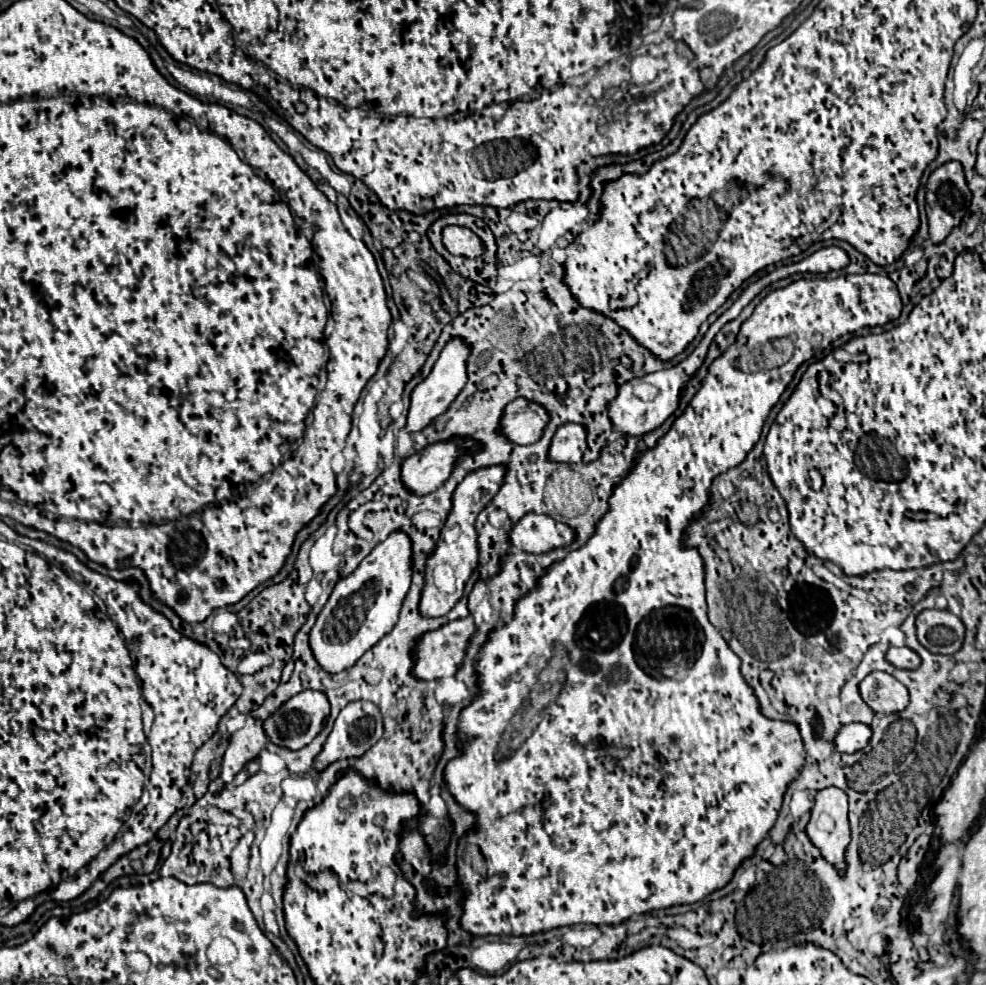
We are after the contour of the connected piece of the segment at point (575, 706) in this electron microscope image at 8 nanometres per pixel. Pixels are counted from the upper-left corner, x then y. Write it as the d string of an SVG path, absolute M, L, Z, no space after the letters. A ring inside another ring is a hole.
M847 274L833 280L797 280L789 284L783 290L775 290L773 294L767 294L753 310L751 318L747 318L733 344L725 350L725 354L719 356L707 370L707 376L701 382L701 388L685 408L685 412L675 418L673 426L665 436L657 440L657 444L645 452L641 452L635 458L635 466L613 486L613 494L609 498L609 510L601 516L601 520L595 524L595 534L579 548L569 552L561 562L553 562L535 582L535 588L529 590L525 596L521 596L515 602L513 618L503 624L495 626L489 634L485 644L481 646L475 660L475 674L479 692L471 700L469 706L465 706L459 714L457 734L459 734L459 756L449 760L443 770L443 780L451 796L467 810L473 812L477 822L475 828L467 830L459 841L457 850L457 878L459 886L465 892L463 898L463 914L461 914L461 928L467 930L473 936L487 936L487 934L509 934L509 936L531 936L539 932L547 932L559 926L569 924L621 924L623 920L631 918L633 914L645 914L651 910L669 908L675 904L693 904L703 900L707 894L723 888L731 878L733 872L741 866L743 860L751 858L755 854L755 848L759 842L767 836L767 832L773 828L777 814L783 804L783 794L787 786L799 776L799 770L805 764L805 750L801 742L801 734L797 724L785 722L785 720L771 720L767 718L761 708L759 700L753 692L753 688L745 682L741 674L741 660L739 656L729 648L729 644L723 640L719 630L709 622L707 618L707 604L705 604L705 566L703 558L697 552L697 548L685 544L685 530L689 528L691 520L695 520L701 510L709 504L709 486L715 476L727 472L729 468L739 466L747 452L755 446L755 442L761 436L761 428L767 420L769 410L777 404L779 396L787 388L787 384L793 380L793 374L797 366L801 366L805 360L809 360L813 354L819 354L825 350L833 340L837 340L843 334L857 332L861 328L873 328L883 326L891 320L897 320L901 314L901 298L897 292L895 282L889 276L881 274ZM775 338L791 338L795 344L795 352L789 362L785 362L779 368L765 370L765 372L753 372L745 374L741 370L735 370L735 360L743 353L750 351L755 346L763 346L769 340ZM555 644L563 644L569 654L569 664L565 664L563 676L551 684L549 690L549 660L553 656ZM539 704L545 704L541 710L541 720L537 722ZM531 722L535 728L523 728ZM601 734L605 742L617 746L617 748L629 748L629 756L621 762L605 756L603 750L585 750L585 744L593 740L593 736ZM462 843L475 844L479 846L479 852L485 858L487 872L475 874L469 872L469 866L464 864L462 858ZM601 876L643 876L641 880L635 880L635 886L627 886L623 890L603 890L601 892Z

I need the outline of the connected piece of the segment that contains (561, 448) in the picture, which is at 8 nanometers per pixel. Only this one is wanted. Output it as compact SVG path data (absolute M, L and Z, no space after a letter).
M563 424L557 428L557 432L551 438L551 446L547 452L547 458L553 462L567 462L567 464L579 464L583 452L587 450L585 444L585 428L579 424Z

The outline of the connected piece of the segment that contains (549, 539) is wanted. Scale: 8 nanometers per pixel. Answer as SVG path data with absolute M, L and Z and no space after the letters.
M529 512L511 528L509 544L515 550L541 554L559 546L567 546L573 542L573 538L575 534L567 524L555 522L545 514Z

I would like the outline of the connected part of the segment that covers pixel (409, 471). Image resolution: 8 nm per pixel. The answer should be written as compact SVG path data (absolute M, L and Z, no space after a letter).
M447 440L431 444L405 458L401 464L403 488L415 496L435 492L449 478L453 460L471 446L475 446L473 440Z

